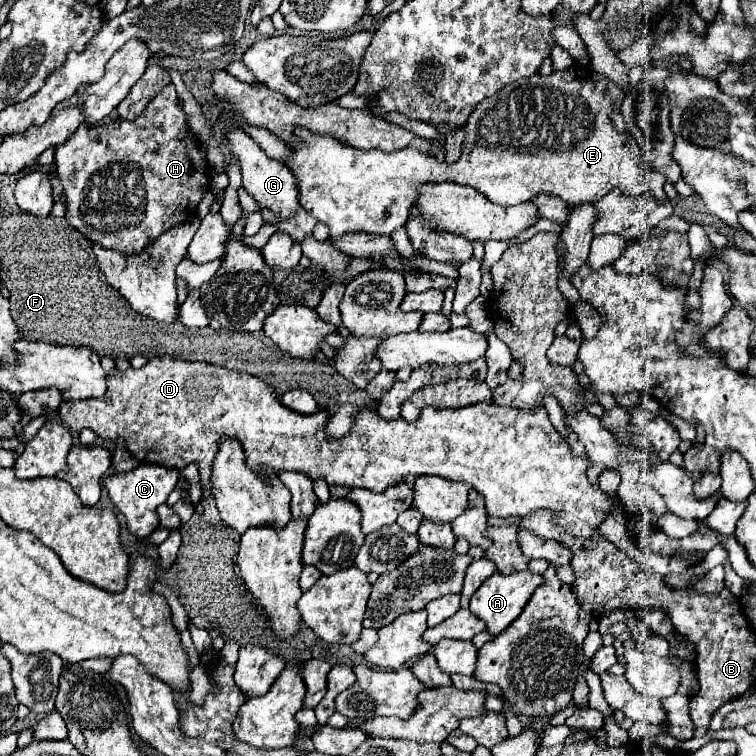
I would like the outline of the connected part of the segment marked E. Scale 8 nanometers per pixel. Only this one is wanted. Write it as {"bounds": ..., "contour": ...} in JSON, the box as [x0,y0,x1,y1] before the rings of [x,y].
{"bounds":[285,67,647,239],"contour":[[[571,67],[565,71],[553,71],[549,77],[533,75],[529,79],[519,79],[497,91],[497,95],[485,99],[467,121],[465,149],[457,163],[439,163],[435,157],[425,155],[417,149],[401,149],[385,153],[379,149],[361,151],[339,143],[333,137],[313,135],[309,131],[297,131],[301,145],[293,147],[293,155],[285,161],[297,177],[301,191],[301,207],[317,221],[329,227],[333,239],[345,233],[371,233],[371,235],[391,235],[395,229],[407,223],[409,205],[417,195],[421,183],[445,183],[455,181],[459,185],[471,185],[481,191],[491,203],[497,205],[517,205],[525,203],[539,193],[557,195],[565,203],[593,203],[605,197],[611,189],[619,189],[623,195],[641,197],[647,191],[645,163],[641,159],[641,149],[635,137],[625,131],[619,133],[613,127],[611,113],[619,99],[623,99],[623,89],[609,81],[605,75],[587,69]]]}

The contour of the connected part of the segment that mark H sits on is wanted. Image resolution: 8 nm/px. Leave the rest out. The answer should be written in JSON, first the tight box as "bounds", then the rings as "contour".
{"bounds":[55,83,211,253],"contour":[[[173,83],[155,95],[145,111],[133,121],[119,119],[99,123],[99,127],[82,124],[61,147],[55,149],[55,165],[67,195],[65,219],[69,225],[107,249],[127,253],[139,253],[149,241],[187,221],[211,181],[207,153],[187,127],[185,111],[177,105]]]}

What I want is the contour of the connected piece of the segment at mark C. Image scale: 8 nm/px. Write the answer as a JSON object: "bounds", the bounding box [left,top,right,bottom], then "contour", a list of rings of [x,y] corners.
{"bounds":[105,463,179,539],"contour":[[[141,463],[137,469],[107,475],[105,477],[105,489],[107,489],[109,499],[115,505],[115,509],[123,515],[127,531],[131,535],[143,539],[153,529],[157,529],[157,525],[159,525],[157,507],[167,501],[169,493],[177,485],[177,479],[179,479],[179,473],[175,469],[167,469],[167,467],[161,467],[161,465],[153,465],[153,463]]]}

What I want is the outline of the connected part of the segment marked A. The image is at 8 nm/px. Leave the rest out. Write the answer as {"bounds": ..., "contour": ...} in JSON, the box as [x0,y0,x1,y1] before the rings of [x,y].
{"bounds":[469,571,543,635],"contour":[[[517,571],[511,575],[501,575],[495,573],[491,579],[487,579],[471,597],[469,603],[469,611],[475,617],[481,617],[481,621],[485,621],[487,625],[487,633],[491,635],[499,635],[503,629],[509,627],[509,623],[523,611],[525,603],[529,601],[529,597],[533,595],[533,591],[543,583],[541,575],[535,575],[531,571]]]}

